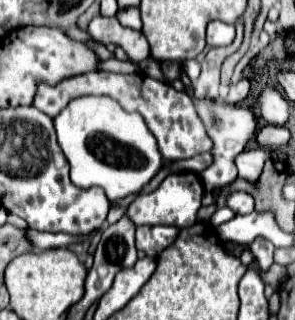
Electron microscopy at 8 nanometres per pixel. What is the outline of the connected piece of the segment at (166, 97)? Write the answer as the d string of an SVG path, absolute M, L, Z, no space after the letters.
M85 73L71 79L65 79L57 87L49 87L45 83L39 85L35 95L35 107L47 113L49 117L55 117L71 99L81 95L107 95L117 99L127 111L137 111L143 119L147 119L149 131L155 133L155 139L159 143L159 151L163 159L167 161L181 161L191 159L199 153L205 153L213 147L213 141L209 141L209 135L205 133L203 121L197 117L197 109L187 93L175 91L171 85L157 81L149 75L115 75L115 73Z

